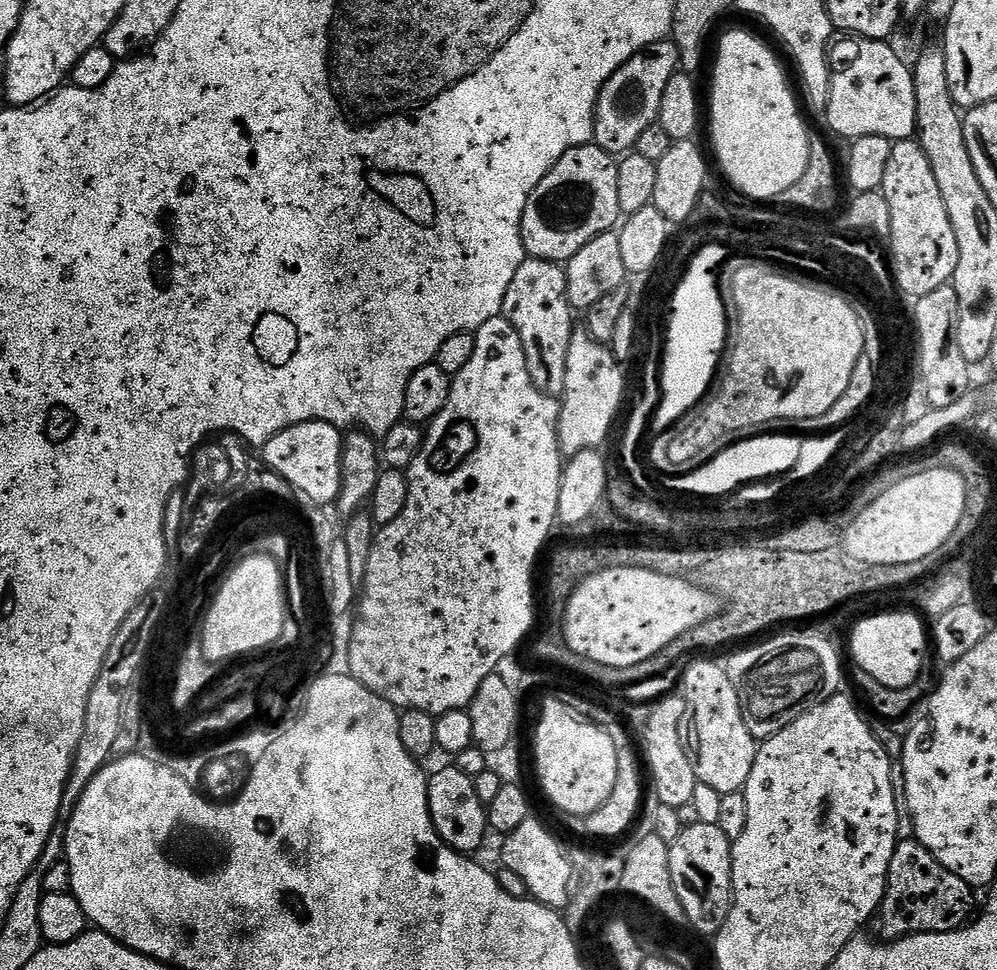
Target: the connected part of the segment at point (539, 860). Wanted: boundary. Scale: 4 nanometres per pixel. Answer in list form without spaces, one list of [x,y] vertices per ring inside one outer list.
[[[530,818],[518,826],[518,830],[507,833],[504,840],[503,867],[514,870],[514,874],[526,882],[529,897],[537,904],[544,904],[553,910],[563,910],[568,907],[572,867],[568,861],[568,852],[563,848],[536,818]]]

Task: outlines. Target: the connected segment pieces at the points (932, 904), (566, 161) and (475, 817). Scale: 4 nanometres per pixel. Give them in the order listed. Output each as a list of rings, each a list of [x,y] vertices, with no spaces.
[[[916,839],[897,841],[887,872],[884,901],[878,909],[878,921],[892,934],[917,932],[952,932],[969,923],[974,889],[958,878]]]
[[[589,142],[566,150],[566,154],[562,154],[560,161],[548,171],[546,178],[538,182],[538,186],[532,190],[530,198],[524,204],[522,226],[518,229],[518,234],[528,256],[567,262],[571,256],[578,254],[578,250],[582,250],[582,246],[586,246],[586,242],[598,238],[598,234],[613,231],[621,220],[622,213],[618,206],[617,157],[602,150],[596,143]]]
[[[454,766],[440,768],[428,781],[428,813],[436,833],[444,844],[449,844],[455,852],[476,854],[484,844],[484,835],[489,835],[488,814],[485,801],[480,801],[480,792],[476,789],[477,781],[473,777],[462,774]]]

